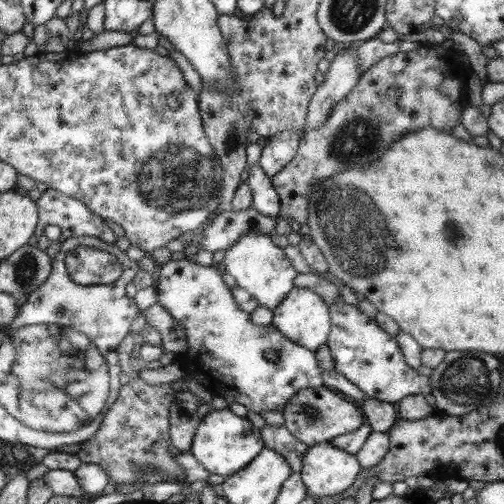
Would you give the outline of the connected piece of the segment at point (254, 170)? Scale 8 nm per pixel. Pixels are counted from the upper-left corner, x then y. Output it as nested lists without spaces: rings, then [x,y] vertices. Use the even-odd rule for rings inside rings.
[[[257,163],[249,167],[245,182],[250,188],[251,206],[263,216],[276,218],[280,209],[277,193],[273,190],[270,178]]]

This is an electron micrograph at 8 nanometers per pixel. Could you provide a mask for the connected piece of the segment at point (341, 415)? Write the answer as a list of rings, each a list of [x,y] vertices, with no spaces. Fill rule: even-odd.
[[[325,386],[317,389],[298,390],[297,393],[291,395],[285,408],[280,413],[284,418],[282,426],[289,431],[291,436],[308,448],[332,441],[343,434],[349,434],[358,429],[359,424],[363,422],[359,410],[351,402],[347,402],[347,400],[339,398],[337,394],[329,392],[329,388]]]

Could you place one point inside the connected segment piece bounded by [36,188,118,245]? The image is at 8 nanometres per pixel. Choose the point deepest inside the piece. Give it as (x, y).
(74, 218)

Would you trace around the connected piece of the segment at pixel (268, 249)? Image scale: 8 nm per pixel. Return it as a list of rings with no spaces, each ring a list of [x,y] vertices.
[[[241,234],[237,242],[224,254],[223,272],[233,277],[238,287],[243,287],[258,302],[258,306],[275,309],[293,286],[293,277],[297,274],[289,259],[283,255],[283,249],[271,242],[271,236],[263,234]]]

